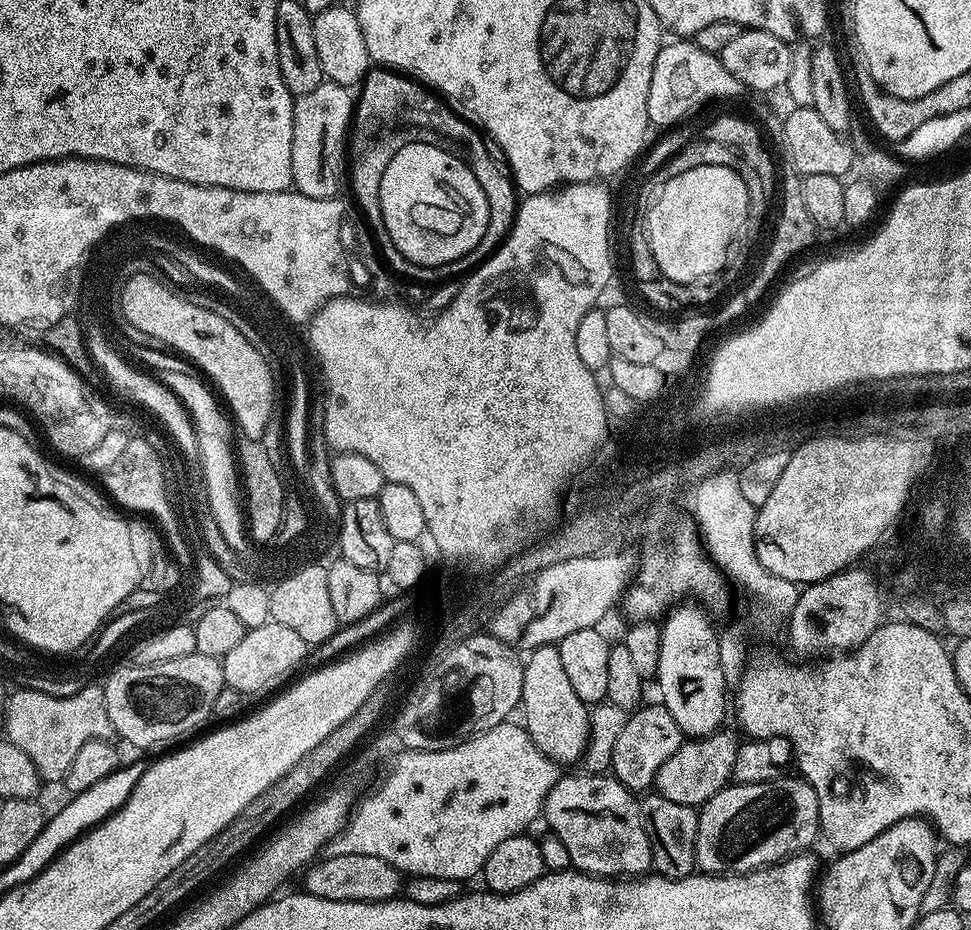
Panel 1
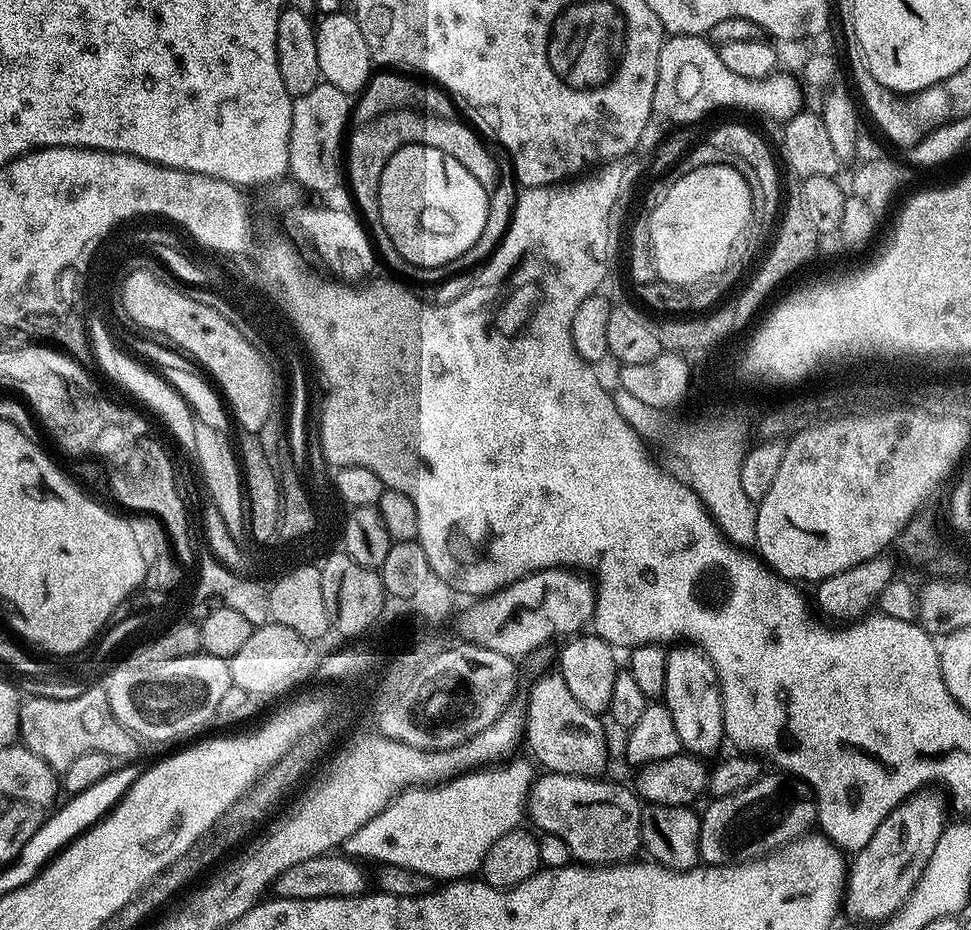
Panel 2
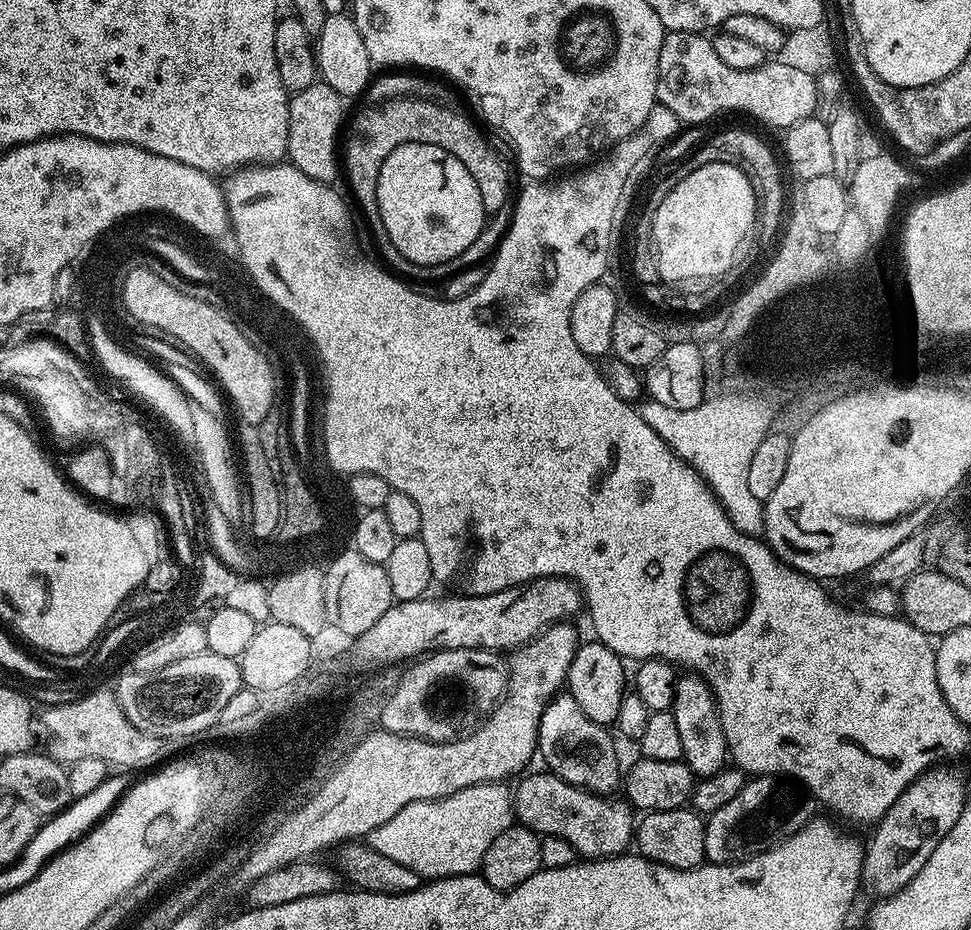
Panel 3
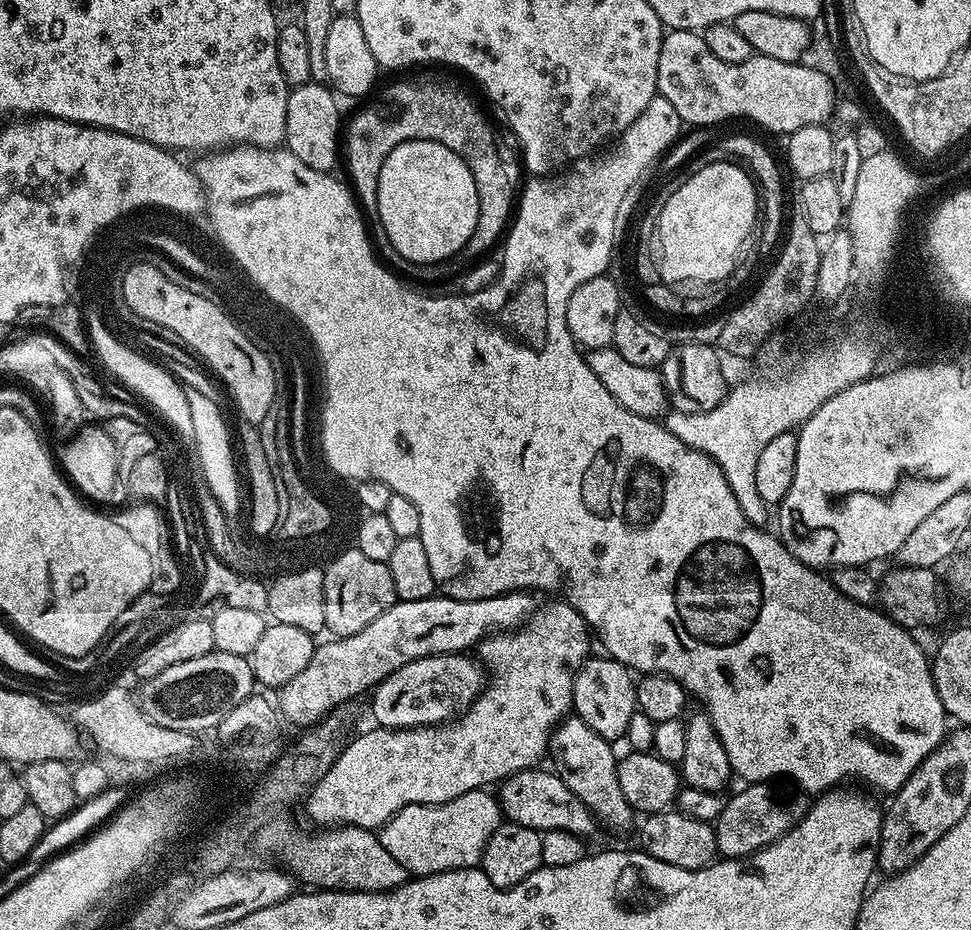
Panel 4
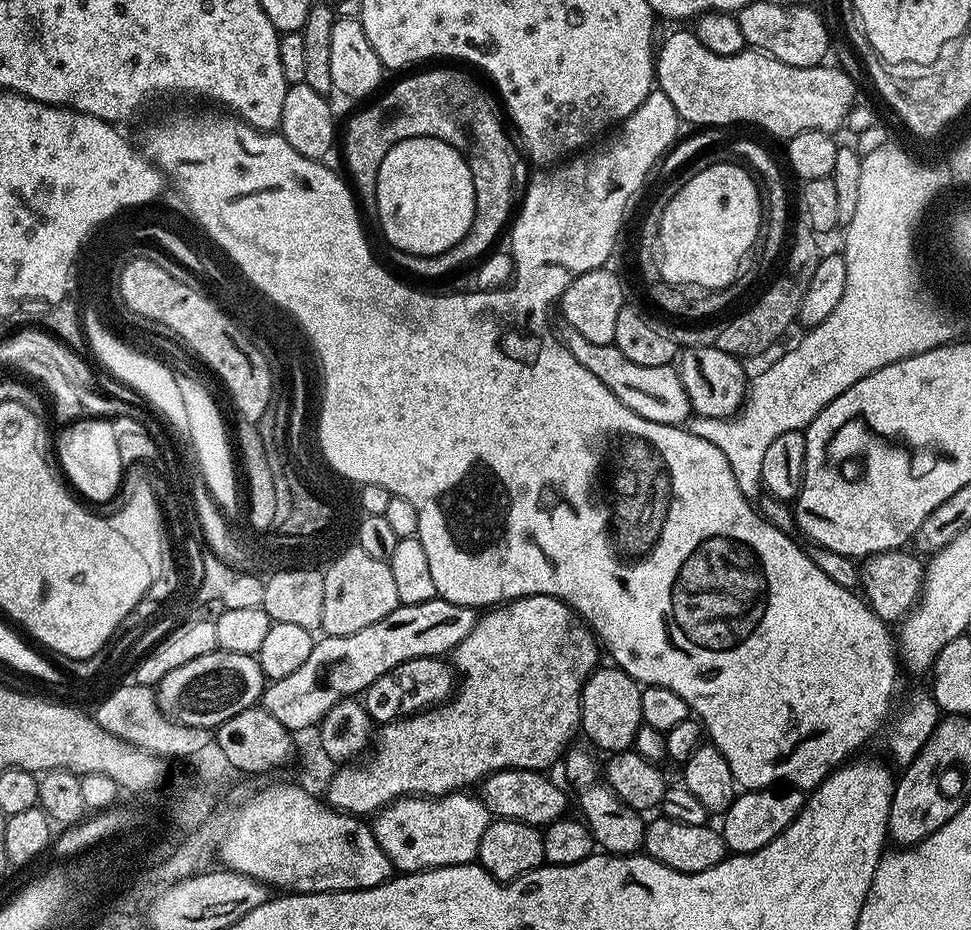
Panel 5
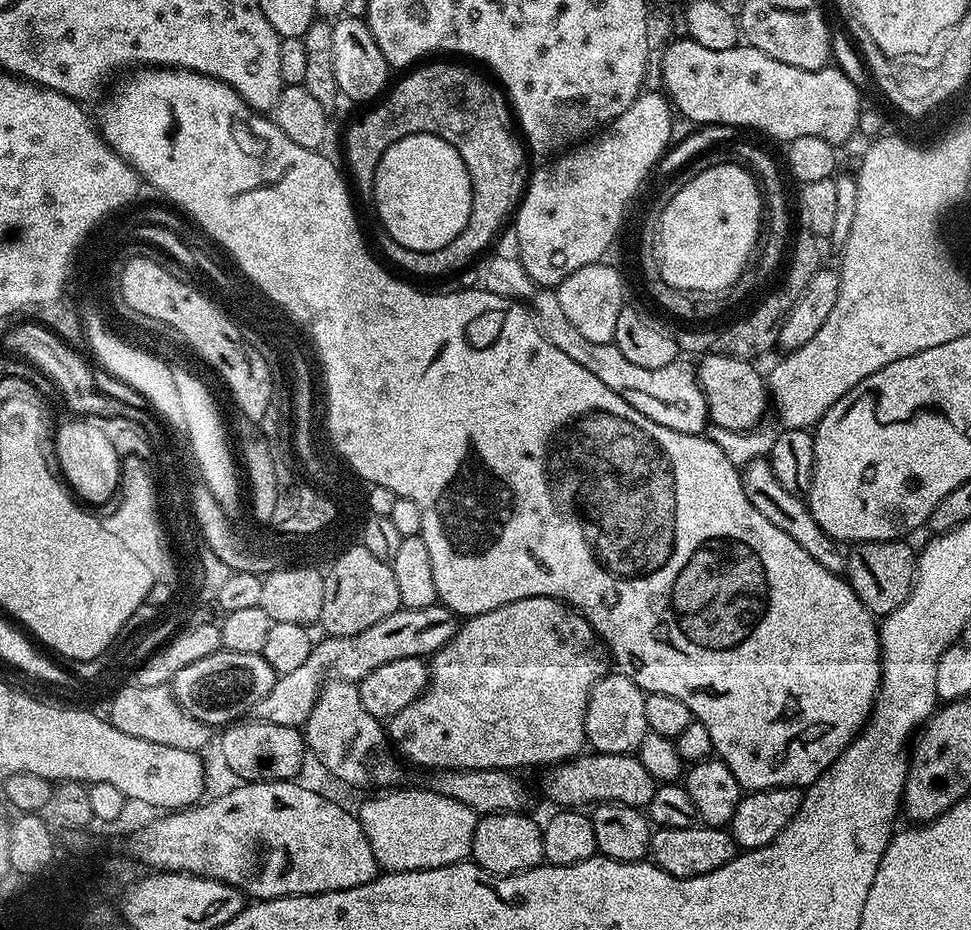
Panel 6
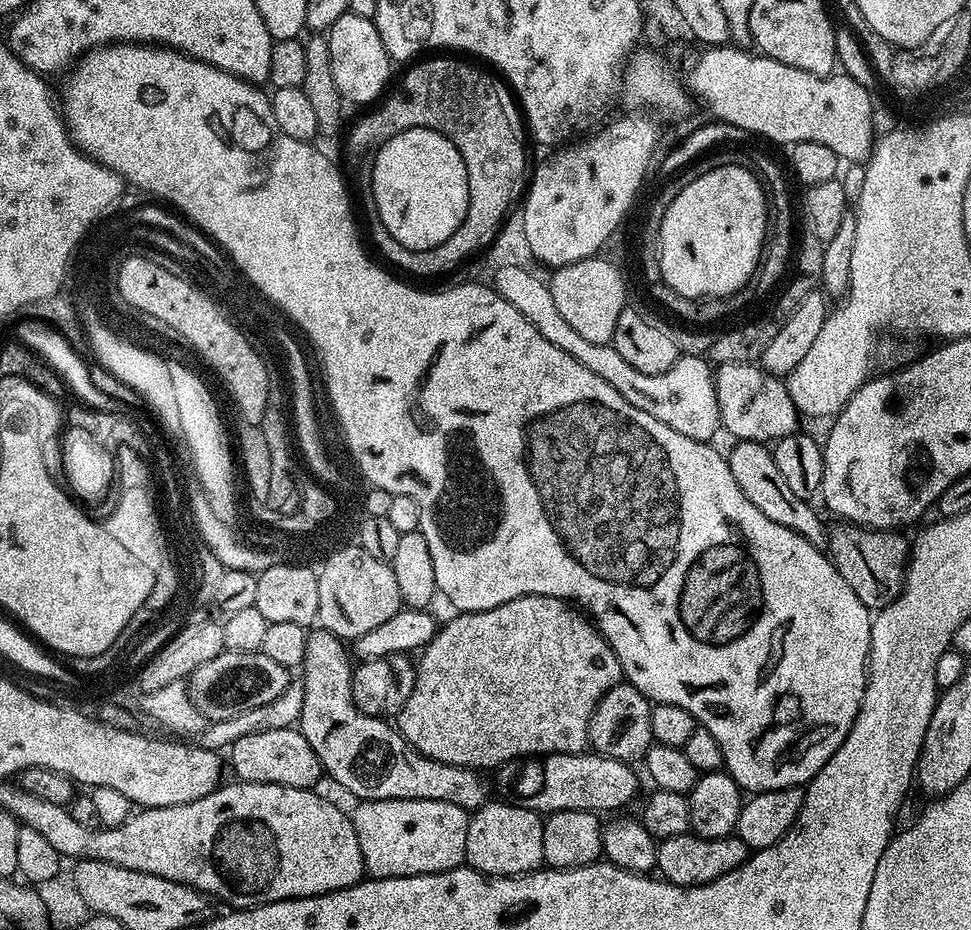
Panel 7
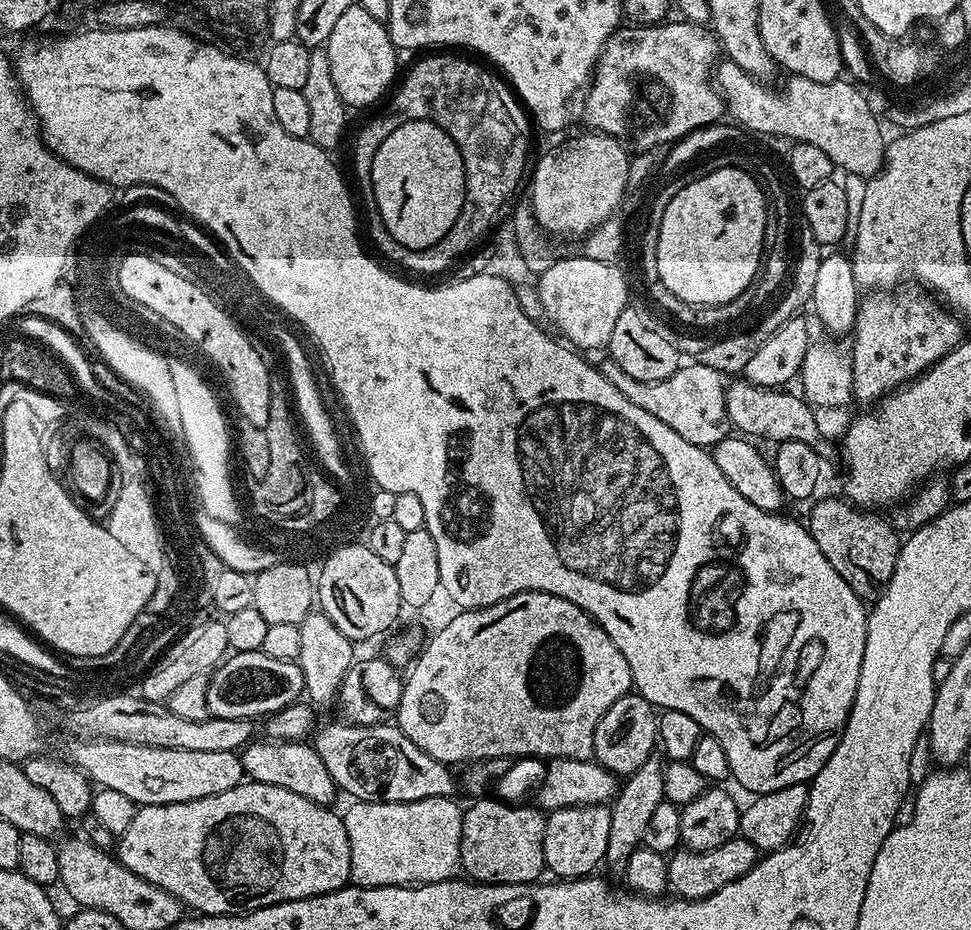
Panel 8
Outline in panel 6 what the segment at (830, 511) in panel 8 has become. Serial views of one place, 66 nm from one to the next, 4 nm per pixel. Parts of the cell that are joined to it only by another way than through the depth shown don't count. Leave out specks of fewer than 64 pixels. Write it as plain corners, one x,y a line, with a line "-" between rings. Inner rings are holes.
907,539
865,540
851,545
847,549
848,567
846,584
853,596
857,596
877,618
889,616
912,592
912,582
916,578
917,553
912,552

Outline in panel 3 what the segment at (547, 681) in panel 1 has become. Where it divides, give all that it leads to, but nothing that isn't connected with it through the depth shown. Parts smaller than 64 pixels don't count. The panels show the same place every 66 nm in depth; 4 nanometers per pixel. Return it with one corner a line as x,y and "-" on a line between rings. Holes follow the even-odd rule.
557,694
544,705
540,715
540,725
536,735
536,746
539,759
544,759
547,771
552,775
562,778
579,788
589,788
591,792
601,794
612,794
615,788
619,789
622,784
622,768
620,772
620,760
616,757
616,744
612,741
612,736
607,727
582,714
582,706
574,702
574,698
567,694

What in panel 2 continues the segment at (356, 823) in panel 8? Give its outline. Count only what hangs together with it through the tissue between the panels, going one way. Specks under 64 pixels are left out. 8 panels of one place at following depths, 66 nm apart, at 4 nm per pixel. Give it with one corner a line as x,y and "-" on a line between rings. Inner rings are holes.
528,758
511,760
504,762
509,764
501,763
499,766
480,766
431,786
405,788
377,816
370,818
360,830
354,830
354,834
346,838
343,851
361,861
377,860
380,866
418,870
418,874
430,874
438,882
475,877
483,869
486,850
490,850
490,846
494,846
502,834
517,831
521,827
520,819
526,816
528,794
534,781
534,764

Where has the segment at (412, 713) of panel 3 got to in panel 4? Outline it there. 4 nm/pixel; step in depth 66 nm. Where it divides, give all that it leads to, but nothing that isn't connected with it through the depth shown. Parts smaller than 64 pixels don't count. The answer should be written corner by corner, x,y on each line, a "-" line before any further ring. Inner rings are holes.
445,654
427,656
406,666
398,666
370,694
372,716
382,728
425,728
426,722
440,724
440,718
456,719
456,710
467,712
472,707
470,698
476,698
485,687
482,668
468,654
-
481,672
481,677
480,677

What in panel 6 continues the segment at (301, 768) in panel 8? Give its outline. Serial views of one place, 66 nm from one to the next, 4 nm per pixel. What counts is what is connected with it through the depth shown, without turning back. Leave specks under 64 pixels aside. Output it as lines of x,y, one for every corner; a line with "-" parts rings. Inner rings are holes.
244,718
227,725
221,732
224,733
218,736
220,756
225,766
234,775
240,776
236,778
241,781
296,780
299,777
300,767
306,757
306,741
301,729

